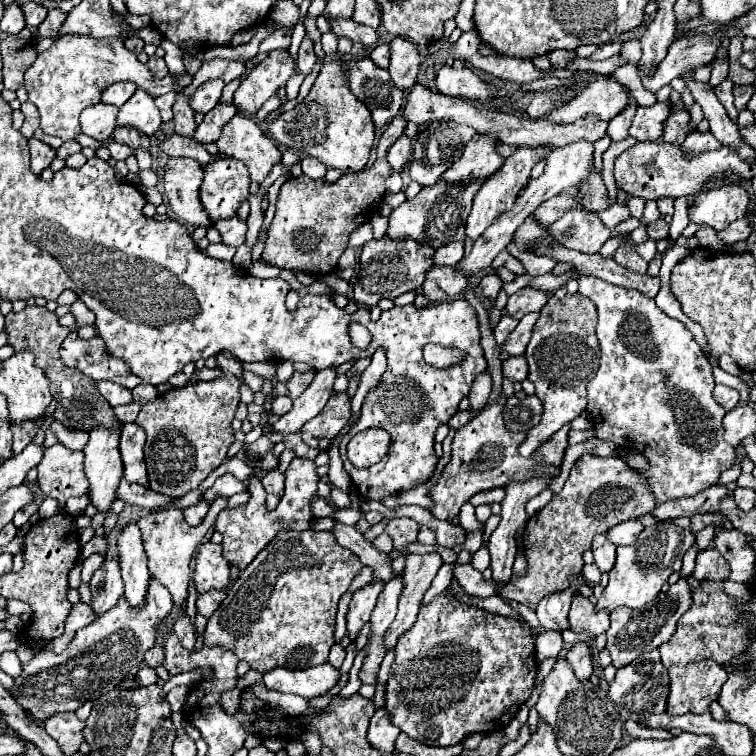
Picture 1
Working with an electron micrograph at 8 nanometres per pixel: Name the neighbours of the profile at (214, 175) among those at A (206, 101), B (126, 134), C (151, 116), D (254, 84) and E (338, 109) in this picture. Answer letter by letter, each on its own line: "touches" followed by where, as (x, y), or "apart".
A: apart
B: apart
C: apart
D: apart
E: apart

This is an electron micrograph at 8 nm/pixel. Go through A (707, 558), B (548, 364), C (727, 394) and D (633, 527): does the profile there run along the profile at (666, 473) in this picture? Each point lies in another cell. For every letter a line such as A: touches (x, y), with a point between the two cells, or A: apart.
A: apart
B: touches (598, 345)
C: touches (717, 401)
D: apart

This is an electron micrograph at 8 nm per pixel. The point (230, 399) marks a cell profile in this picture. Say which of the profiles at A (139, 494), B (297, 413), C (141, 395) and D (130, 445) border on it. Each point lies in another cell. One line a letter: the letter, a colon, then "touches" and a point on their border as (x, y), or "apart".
A: touches (160, 493)
B: apart
C: touches (151, 401)
D: touches (143, 451)

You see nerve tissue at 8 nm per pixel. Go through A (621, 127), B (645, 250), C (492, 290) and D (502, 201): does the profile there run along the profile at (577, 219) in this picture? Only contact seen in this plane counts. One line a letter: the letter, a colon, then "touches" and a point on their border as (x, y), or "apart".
A: apart
B: apart
C: apart
D: apart

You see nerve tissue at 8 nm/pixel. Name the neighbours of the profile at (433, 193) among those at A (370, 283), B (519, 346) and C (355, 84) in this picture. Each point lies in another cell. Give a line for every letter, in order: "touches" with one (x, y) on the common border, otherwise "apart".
A: touches (411, 239)
B: apart
C: apart

